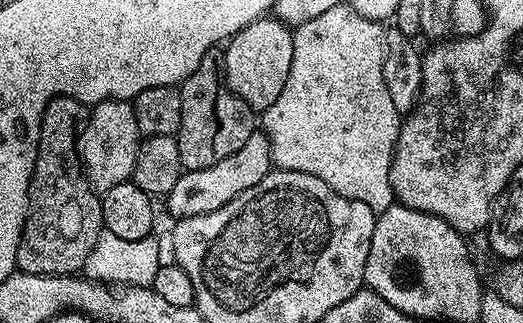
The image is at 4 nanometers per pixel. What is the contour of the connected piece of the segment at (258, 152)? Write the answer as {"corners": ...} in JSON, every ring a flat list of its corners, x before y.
{"corners":[[256,133,244,141,244,149,232,153,232,157,226,157,216,165,206,170,186,171,172,185,169,195,165,196,164,203,168,210,174,214,175,220,207,215,216,209,223,207,228,201,232,201,242,191,252,189,252,185,260,182,265,175,272,170,272,152,270,141,265,134]]}

